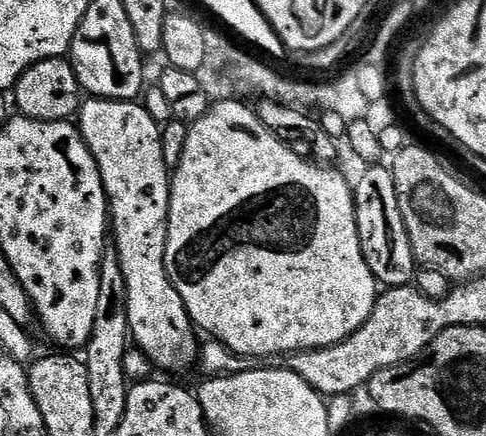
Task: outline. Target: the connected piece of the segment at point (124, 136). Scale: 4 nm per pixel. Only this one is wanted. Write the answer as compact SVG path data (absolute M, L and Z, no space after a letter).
M88 97L86 101L80 105L77 115L77 125L79 135L85 140L85 144L89 148L89 152L93 156L93 160L97 164L97 168L101 172L101 180L103 187L107 193L107 204L109 207L109 226L113 231L113 245L119 253L120 266L124 272L125 284L127 285L127 312L128 312L128 328L130 337L137 345L143 349L143 354L155 366L160 366L163 370L187 370L192 365L196 365L199 350L197 342L195 346L195 334L197 335L196 327L191 321L189 312L185 308L185 304L181 300L181 296L177 292L177 288L173 288L173 284L167 275L165 268L165 244L167 243L167 217L169 216L169 204L171 203L171 179L169 168L165 164L165 156L161 152L161 133L160 123L153 120L153 116L149 116L149 112L138 101L118 102L112 98L92 98Z

